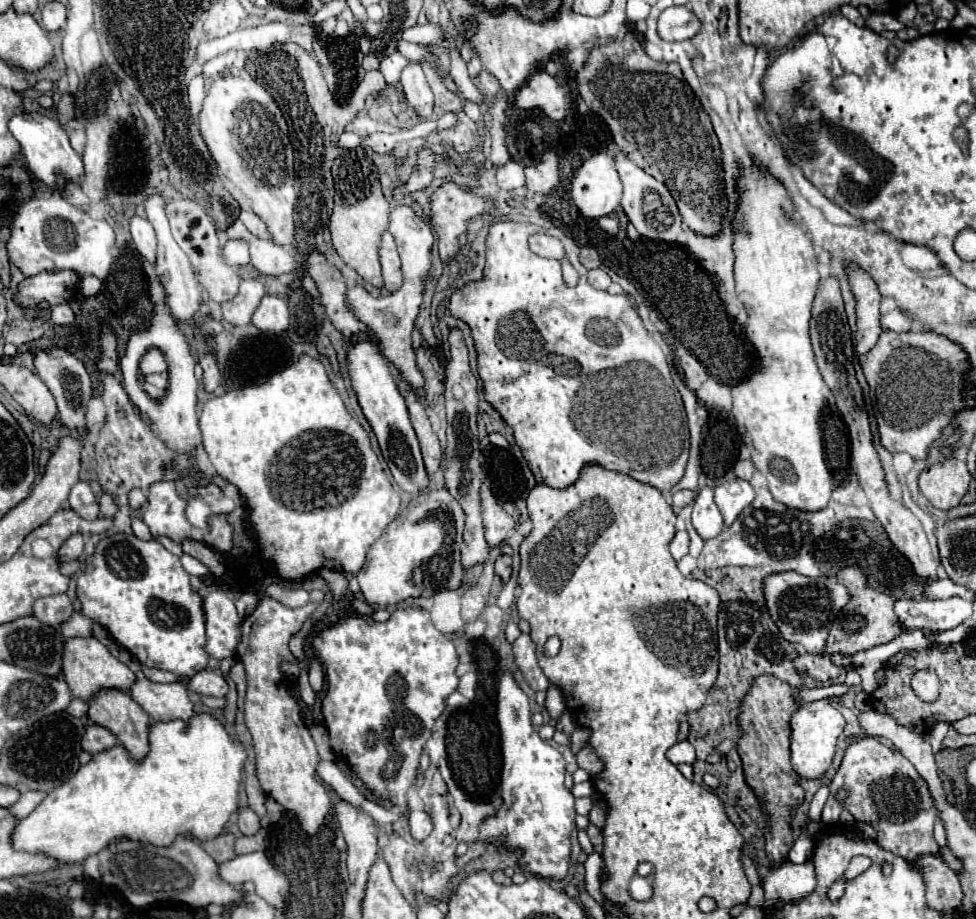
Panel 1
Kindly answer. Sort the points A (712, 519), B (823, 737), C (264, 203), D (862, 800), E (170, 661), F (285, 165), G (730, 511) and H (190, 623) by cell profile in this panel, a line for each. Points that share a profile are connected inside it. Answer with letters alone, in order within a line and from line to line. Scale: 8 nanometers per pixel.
A
B
C F
D
E H
G

